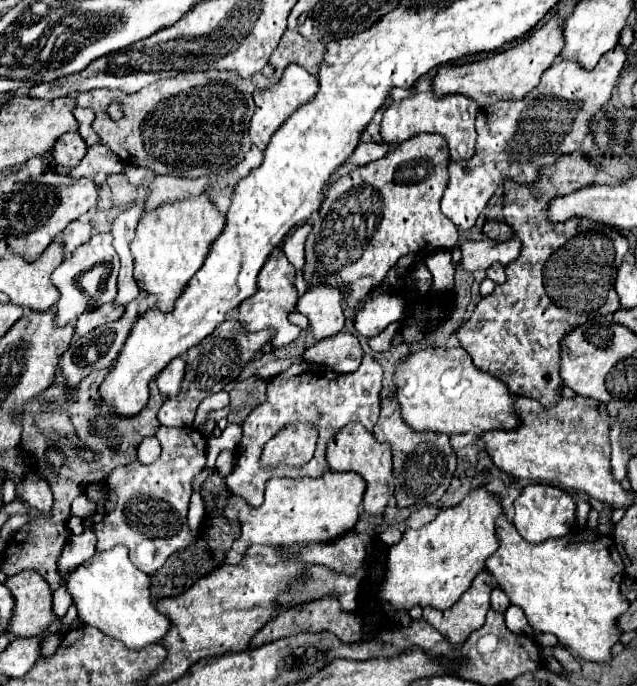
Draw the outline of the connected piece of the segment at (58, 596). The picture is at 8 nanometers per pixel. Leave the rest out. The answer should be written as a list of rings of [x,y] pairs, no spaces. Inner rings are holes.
[[[61,586],[61,588],[53,594],[53,612],[55,612],[55,616],[57,616],[57,618],[65,616],[65,612],[67,612],[69,606],[71,606],[71,596],[67,596],[65,586]]]

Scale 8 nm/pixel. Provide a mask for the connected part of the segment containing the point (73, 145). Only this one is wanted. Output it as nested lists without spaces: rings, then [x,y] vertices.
[[[79,132],[63,134],[53,146],[55,162],[67,168],[75,168],[85,154],[87,154],[87,144]]]

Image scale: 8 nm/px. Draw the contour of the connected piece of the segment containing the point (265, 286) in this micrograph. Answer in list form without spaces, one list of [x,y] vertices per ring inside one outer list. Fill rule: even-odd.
[[[283,252],[277,256],[269,256],[265,266],[259,272],[257,292],[239,306],[239,322],[243,324],[243,332],[259,332],[265,328],[273,328],[275,336],[269,342],[273,348],[283,348],[291,344],[299,336],[299,326],[289,322],[289,312],[297,304],[297,288],[295,288],[295,268],[285,258]]]

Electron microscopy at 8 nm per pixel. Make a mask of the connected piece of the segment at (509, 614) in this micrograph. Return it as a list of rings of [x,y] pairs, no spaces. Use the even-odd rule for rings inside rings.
[[[509,606],[507,608],[507,612],[505,612],[505,624],[507,624],[507,628],[513,634],[525,634],[525,636],[533,634],[533,628],[527,624],[523,610],[517,608],[517,606]]]

